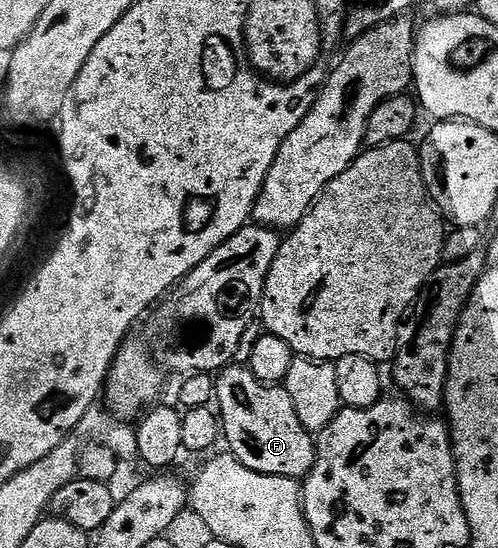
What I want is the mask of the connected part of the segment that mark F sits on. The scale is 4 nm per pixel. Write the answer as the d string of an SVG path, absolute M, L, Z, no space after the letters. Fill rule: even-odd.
M231 364L215 378L218 416L222 437L232 456L250 471L275 477L303 479L314 467L316 442L313 434L302 427L290 395L280 385L267 385L258 380L251 369ZM220 401L220 405L219 405Z

